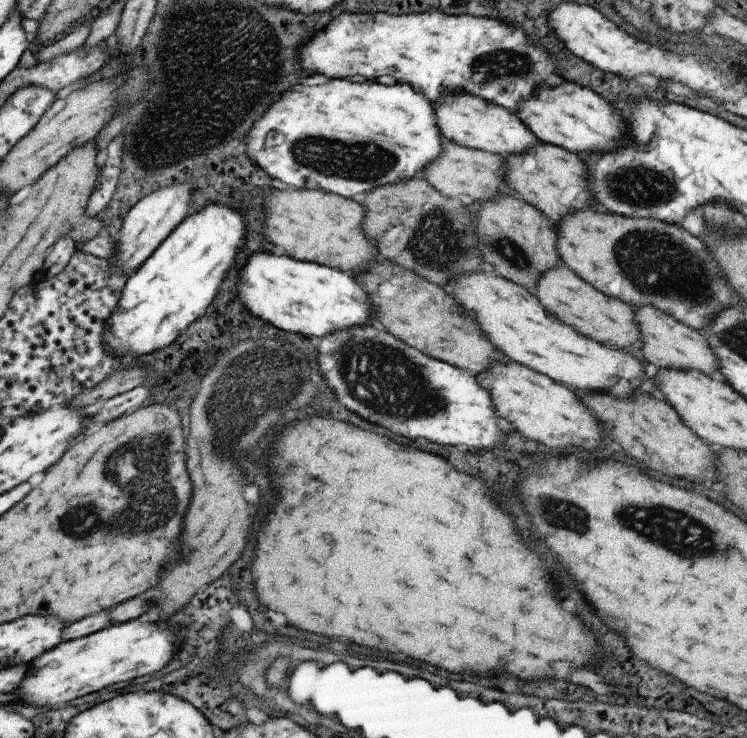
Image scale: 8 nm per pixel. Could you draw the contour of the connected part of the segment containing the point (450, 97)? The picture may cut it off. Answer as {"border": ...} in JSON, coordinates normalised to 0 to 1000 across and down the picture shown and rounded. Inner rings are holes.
{"border":[[[600,126],[578,141],[586,178],[610,195],[676,213],[697,207],[722,192],[691,153],[632,126]]]}

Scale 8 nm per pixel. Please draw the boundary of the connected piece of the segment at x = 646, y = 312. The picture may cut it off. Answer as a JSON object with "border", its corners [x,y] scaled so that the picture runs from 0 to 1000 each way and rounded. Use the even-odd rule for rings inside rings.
{"border":[[[859,413],[849,416],[849,425],[857,446],[857,459],[859,462],[859,474],[863,486],[871,495],[873,500],[908,500],[908,501],[933,501],[937,504],[963,504],[963,486],[954,481],[944,455],[937,449],[929,447],[916,438],[908,436],[901,428],[886,423],[873,413]]]}

